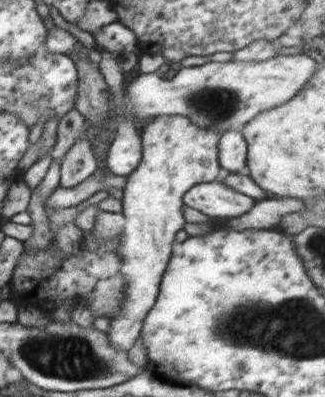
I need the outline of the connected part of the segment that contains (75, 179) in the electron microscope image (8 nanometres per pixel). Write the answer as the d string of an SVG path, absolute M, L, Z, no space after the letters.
M86 125L86 137L78 139L62 158L59 187L66 189L75 187L96 170L98 170L98 163L92 151L88 125Z

